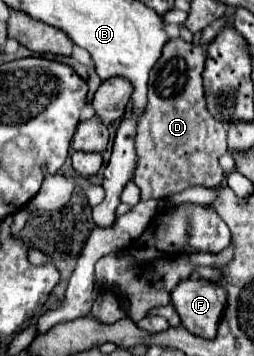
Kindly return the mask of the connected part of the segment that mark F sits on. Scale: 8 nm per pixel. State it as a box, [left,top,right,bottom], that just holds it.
[172,278,226,340]

